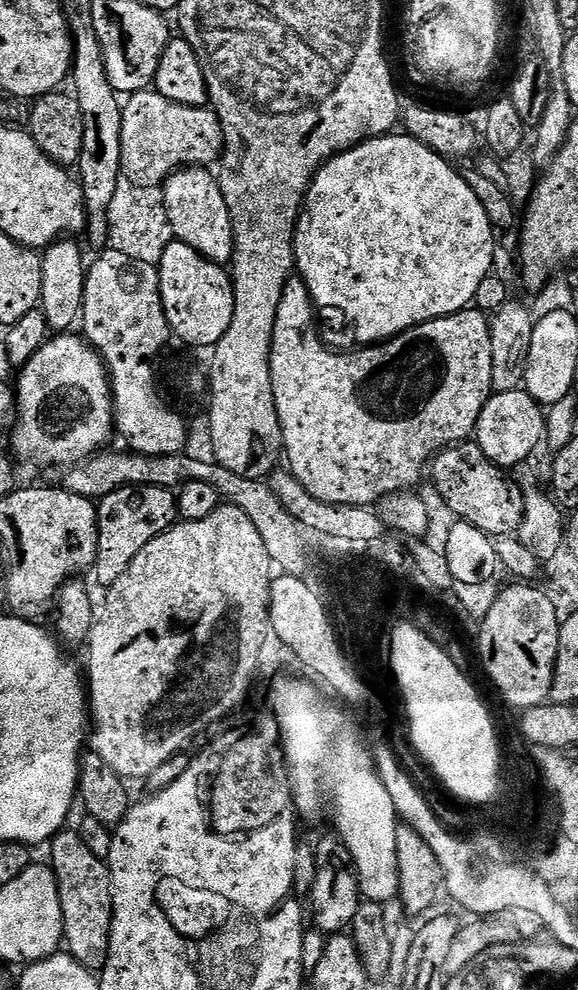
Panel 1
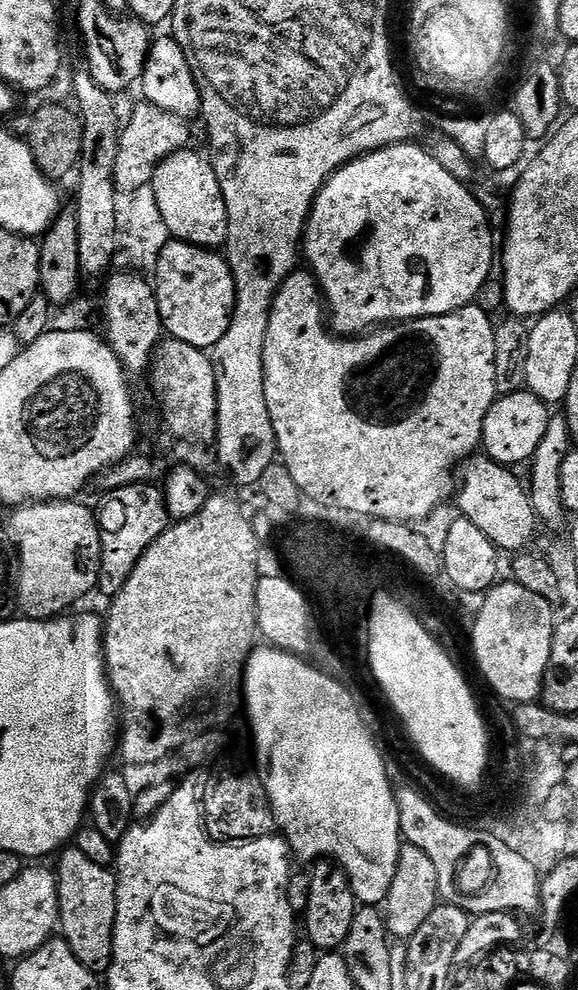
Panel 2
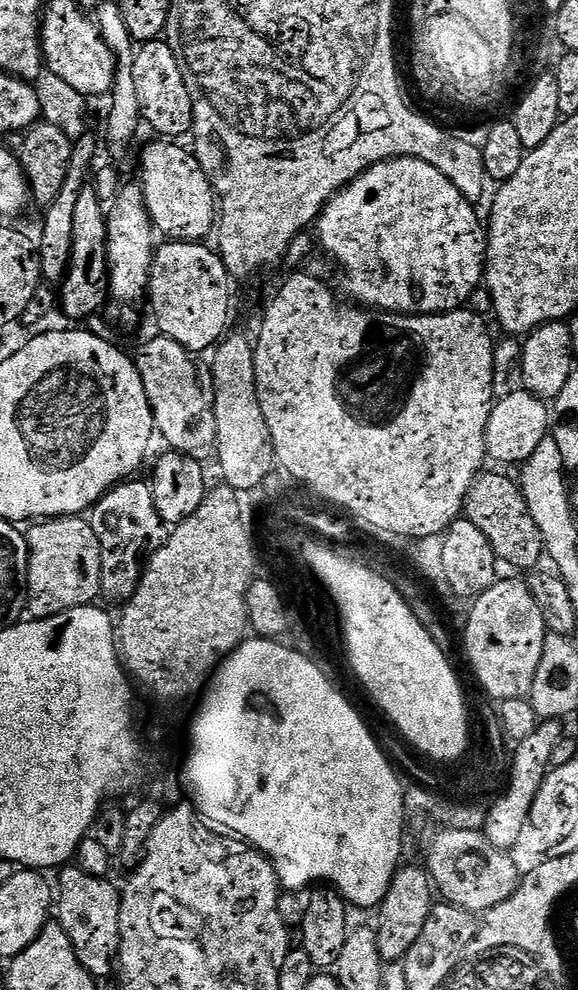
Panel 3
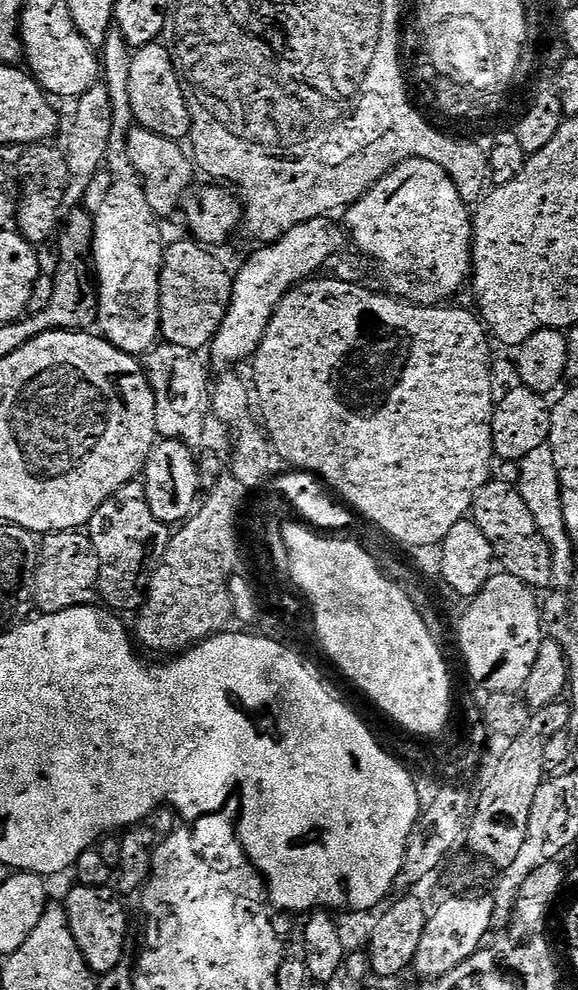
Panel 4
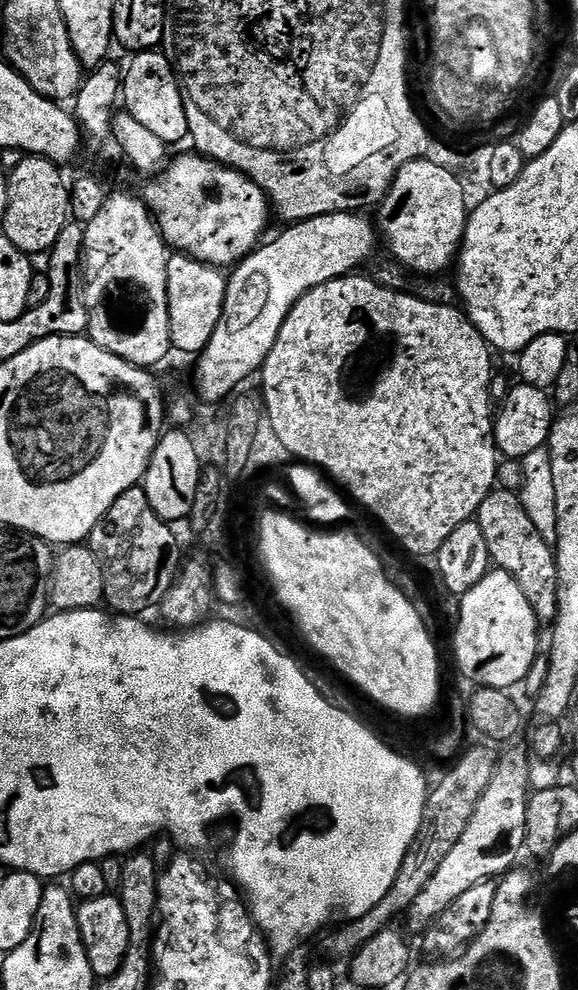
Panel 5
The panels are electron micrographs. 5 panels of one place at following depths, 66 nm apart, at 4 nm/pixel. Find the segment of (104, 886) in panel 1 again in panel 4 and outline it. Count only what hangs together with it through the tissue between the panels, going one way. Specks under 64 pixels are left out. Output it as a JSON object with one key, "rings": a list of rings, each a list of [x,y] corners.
{"rings":[[[76,884],[69,890],[68,900],[63,901],[70,930],[74,934],[74,942],[78,942],[78,950],[82,950],[82,958],[94,974],[114,970],[126,960],[124,947],[128,944],[128,912],[119,900],[121,897],[112,891],[111,887],[99,888]]]}

